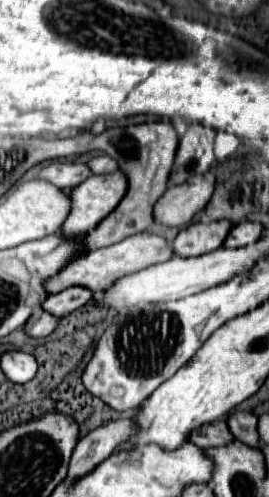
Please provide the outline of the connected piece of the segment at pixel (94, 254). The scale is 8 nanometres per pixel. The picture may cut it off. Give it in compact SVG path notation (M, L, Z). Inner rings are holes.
M135 233L135 235L123 239L123 241L115 243L115 245L75 253L73 259L59 273L55 273L51 279L43 281L43 287L45 287L47 293L59 293L59 291L63 291L67 287L79 285L79 287L87 287L93 293L97 293L97 291L105 291L115 279L119 279L123 275L129 275L129 273L135 273L135 271L141 271L141 269L145 269L149 265L167 261L171 255L173 255L173 251L171 251L169 243L163 237L147 235L147 233Z

